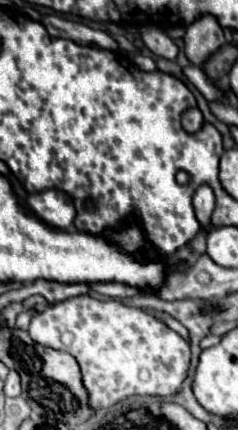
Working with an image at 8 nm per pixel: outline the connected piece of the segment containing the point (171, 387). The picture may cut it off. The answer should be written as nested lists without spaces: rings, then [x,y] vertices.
[[[81,295],[53,303],[43,313],[33,317],[29,325],[29,335],[37,343],[59,351],[67,351],[77,359],[83,375],[83,385],[87,389],[87,403],[95,411],[113,407],[119,401],[133,395],[149,395],[149,397],[177,395],[181,393],[181,385],[187,379],[187,371],[191,365],[191,351],[183,337],[179,337],[173,329],[169,329],[163,321],[159,321],[151,313],[127,307],[113,299],[97,301],[93,297]]]

